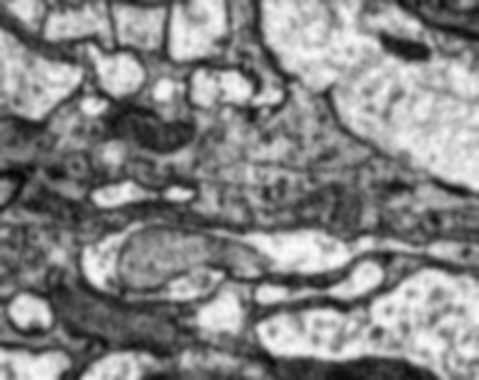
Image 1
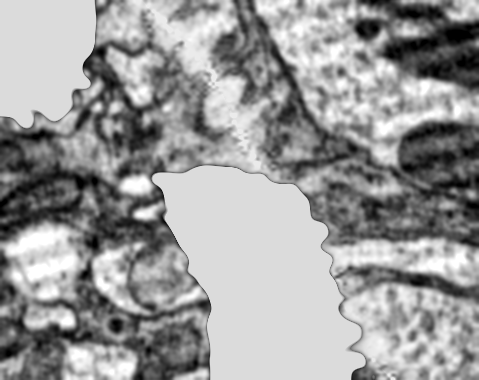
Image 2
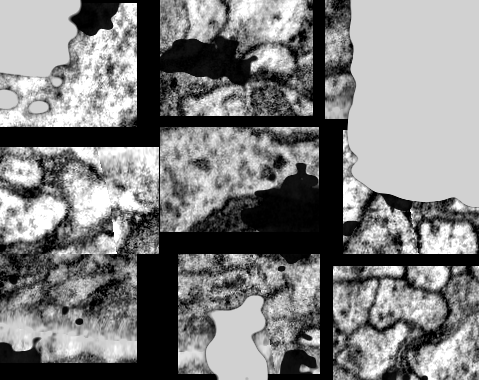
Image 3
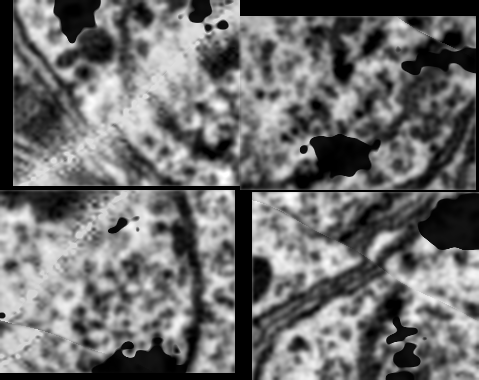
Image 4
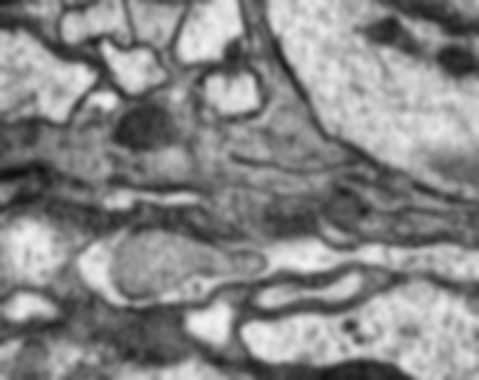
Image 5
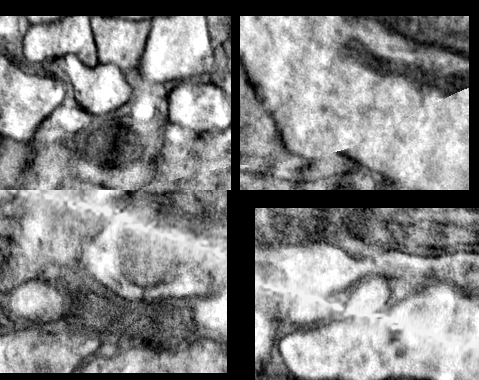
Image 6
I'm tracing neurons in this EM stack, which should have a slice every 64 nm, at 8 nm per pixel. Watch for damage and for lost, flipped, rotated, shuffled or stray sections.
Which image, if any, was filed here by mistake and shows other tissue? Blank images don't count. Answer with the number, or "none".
4

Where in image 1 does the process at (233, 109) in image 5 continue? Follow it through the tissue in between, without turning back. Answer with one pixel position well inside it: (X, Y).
(214, 90)

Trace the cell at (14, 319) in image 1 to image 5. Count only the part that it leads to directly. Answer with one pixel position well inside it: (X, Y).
(26, 306)

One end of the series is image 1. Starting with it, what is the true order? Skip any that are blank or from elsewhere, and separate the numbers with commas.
1, 6, 5, 3, 2

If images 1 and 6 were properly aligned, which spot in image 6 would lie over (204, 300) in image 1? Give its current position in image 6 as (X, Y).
(201, 293)

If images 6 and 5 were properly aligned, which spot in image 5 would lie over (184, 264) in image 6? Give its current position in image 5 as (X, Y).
(170, 275)

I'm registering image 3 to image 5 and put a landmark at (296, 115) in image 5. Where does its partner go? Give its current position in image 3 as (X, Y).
(371, 227)

